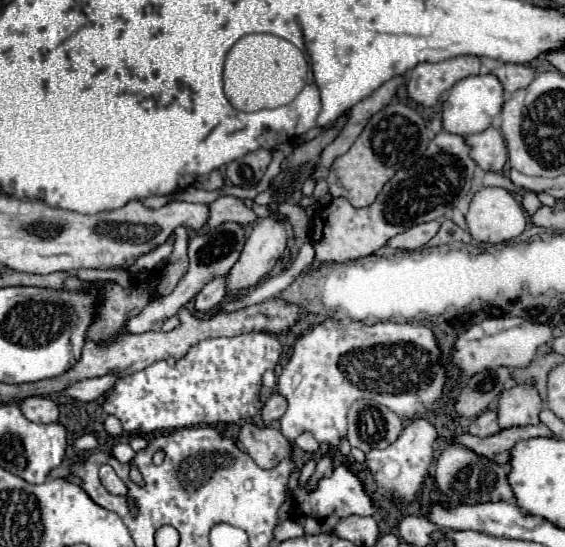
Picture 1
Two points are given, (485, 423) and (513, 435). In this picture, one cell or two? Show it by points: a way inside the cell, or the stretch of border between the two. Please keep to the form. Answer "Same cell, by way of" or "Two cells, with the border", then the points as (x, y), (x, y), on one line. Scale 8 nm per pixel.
Two cells, with the border (469, 433), (473, 434), (474, 436), (486, 437), (492, 436), (492, 434), (499, 432), (501, 429)

